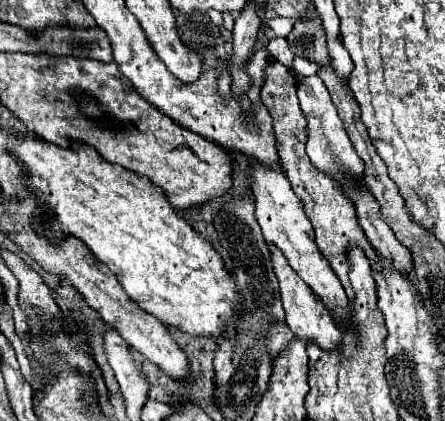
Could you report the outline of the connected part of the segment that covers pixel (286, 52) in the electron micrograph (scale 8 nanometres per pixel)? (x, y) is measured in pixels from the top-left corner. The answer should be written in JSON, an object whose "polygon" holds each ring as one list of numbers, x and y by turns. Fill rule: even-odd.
{"polygon":[[273,38,273,40,269,40,267,50,271,52,271,56,273,56,275,60,279,60,279,62,283,62,283,66,291,68,293,52,289,50,289,46,287,46,287,40,285,40,285,38]]}

